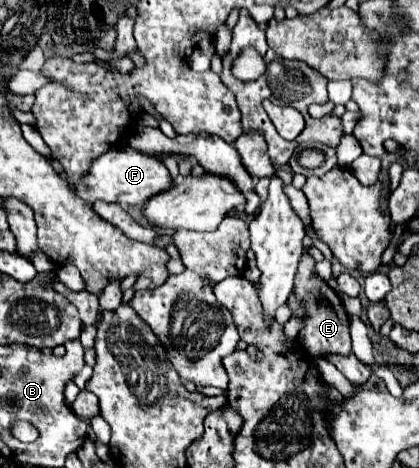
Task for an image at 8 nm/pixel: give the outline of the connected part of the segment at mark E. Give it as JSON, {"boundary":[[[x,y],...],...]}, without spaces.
{"boundary":[[[303,253],[299,271],[295,277],[295,289],[289,297],[289,307],[295,311],[299,305],[305,307],[305,327],[299,333],[299,343],[313,357],[327,357],[331,353],[347,355],[351,353],[351,335],[349,335],[349,315],[343,309],[341,299],[325,281],[321,281],[315,273],[315,261],[311,255]]]}

